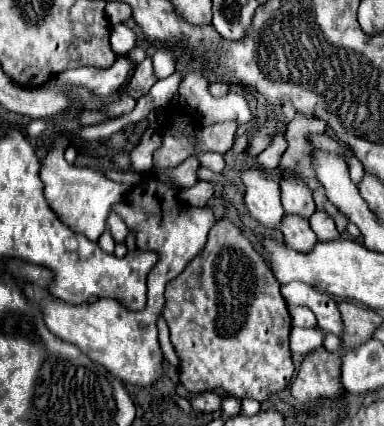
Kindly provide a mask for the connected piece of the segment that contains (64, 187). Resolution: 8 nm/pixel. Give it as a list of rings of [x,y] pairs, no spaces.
[[[62,134],[54,136],[52,148],[46,154],[42,162],[42,170],[40,170],[40,178],[44,182],[44,194],[64,224],[68,224],[74,232],[84,234],[88,240],[96,242],[106,228],[106,218],[110,214],[112,204],[116,204],[126,194],[128,186],[116,184],[90,168],[68,164],[64,160],[66,146],[68,146],[68,136],[62,136]]]

